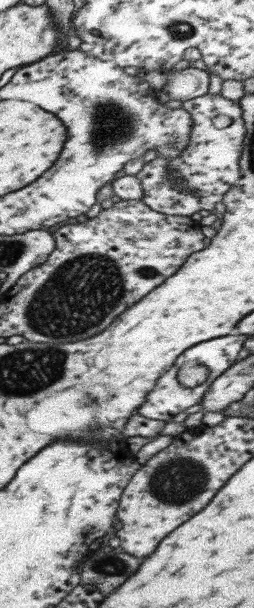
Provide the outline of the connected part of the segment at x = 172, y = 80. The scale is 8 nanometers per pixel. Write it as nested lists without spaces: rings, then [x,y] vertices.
[[[171,69],[167,73],[167,81],[161,91],[165,91],[169,99],[183,103],[201,95],[207,95],[207,83],[209,83],[207,71],[199,71],[199,69],[173,71]]]

